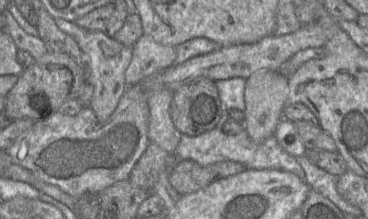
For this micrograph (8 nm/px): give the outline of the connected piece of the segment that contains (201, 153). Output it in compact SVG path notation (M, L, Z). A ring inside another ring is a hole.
M215 127L198 136L182 134L175 154L180 160L193 160L201 166L208 166L222 161L235 161L250 169L278 169L292 172L306 180L305 169L300 164L301 159L287 152L272 135L262 142L251 139L246 129L239 134L229 135L221 127Z

